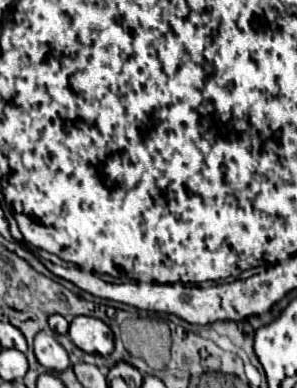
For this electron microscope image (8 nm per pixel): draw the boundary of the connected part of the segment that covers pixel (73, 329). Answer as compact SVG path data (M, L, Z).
M76 316L70 322L70 330L68 330L72 342L88 352L88 354L110 354L114 348L114 334L112 330L98 318L92 316Z

